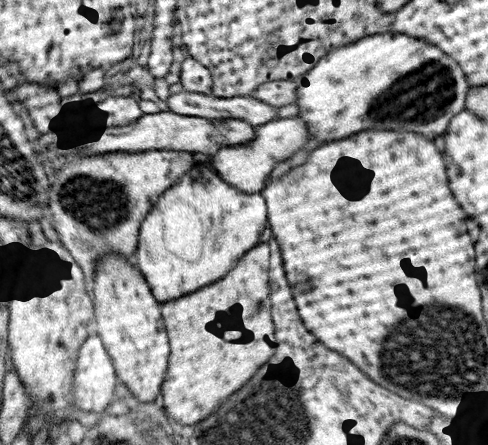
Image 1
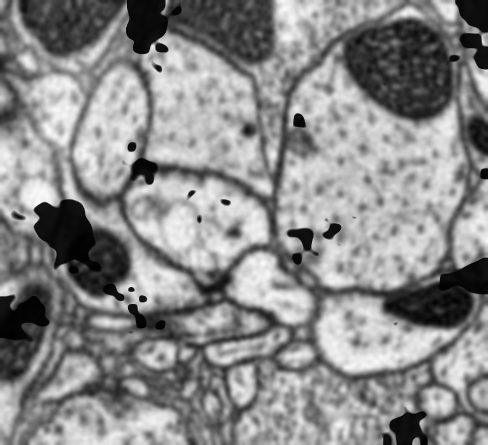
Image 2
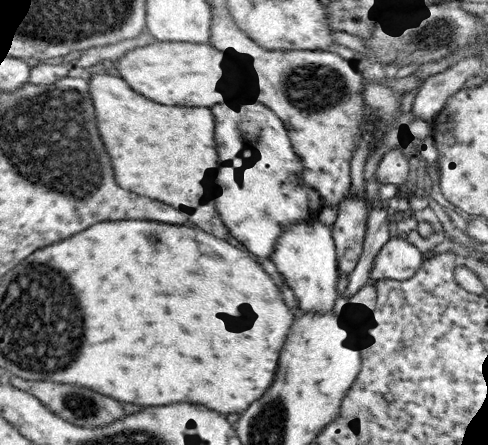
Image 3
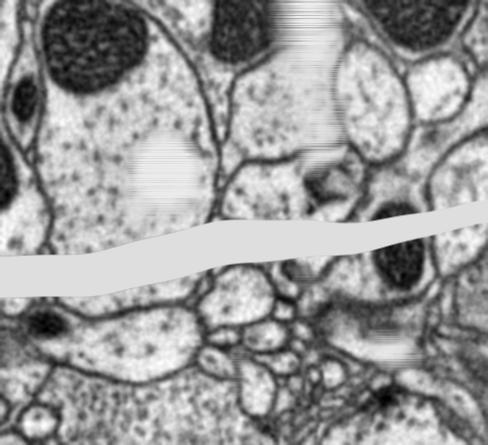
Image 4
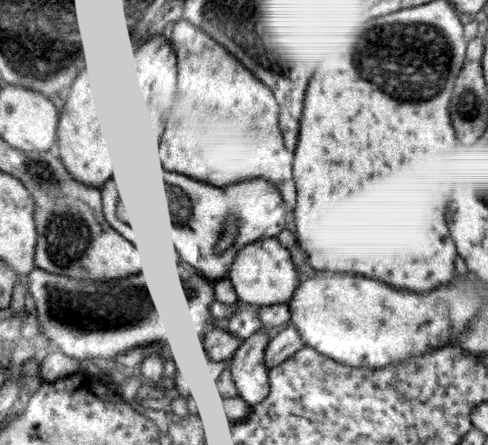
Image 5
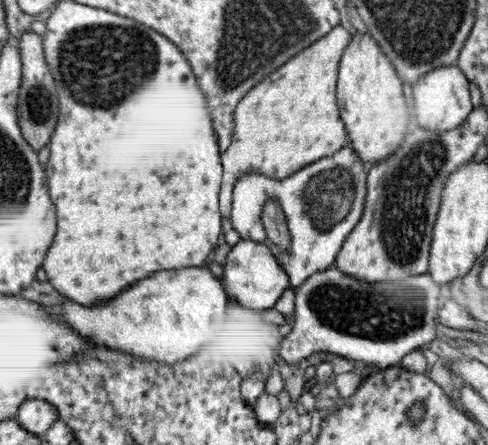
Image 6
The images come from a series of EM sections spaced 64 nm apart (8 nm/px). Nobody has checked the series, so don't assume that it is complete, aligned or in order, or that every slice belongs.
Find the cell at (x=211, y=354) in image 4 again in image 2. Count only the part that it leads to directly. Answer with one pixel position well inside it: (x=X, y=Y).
(x=297, y=356)

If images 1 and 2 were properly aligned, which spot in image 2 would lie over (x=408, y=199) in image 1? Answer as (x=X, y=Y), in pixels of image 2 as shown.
(x=415, y=221)

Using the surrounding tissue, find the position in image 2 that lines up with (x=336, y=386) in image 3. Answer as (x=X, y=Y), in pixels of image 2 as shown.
(x=372, y=359)

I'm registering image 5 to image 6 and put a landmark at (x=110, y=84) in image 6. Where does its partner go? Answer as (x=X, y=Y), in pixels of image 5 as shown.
(x=396, y=80)

